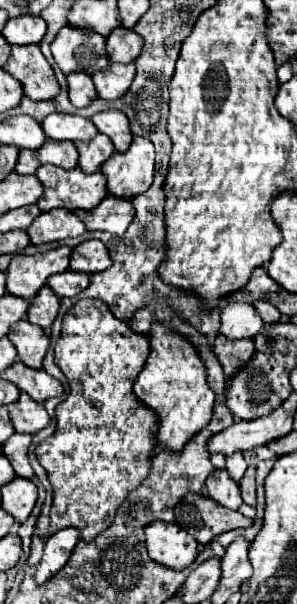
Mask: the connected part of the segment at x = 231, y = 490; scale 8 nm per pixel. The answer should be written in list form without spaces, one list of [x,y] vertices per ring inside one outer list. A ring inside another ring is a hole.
[[[217,468],[215,474],[211,474],[211,478],[207,478],[205,490],[207,490],[207,496],[211,496],[221,506],[227,506],[231,510],[237,510],[243,504],[239,484],[229,476],[229,472],[225,468]]]

